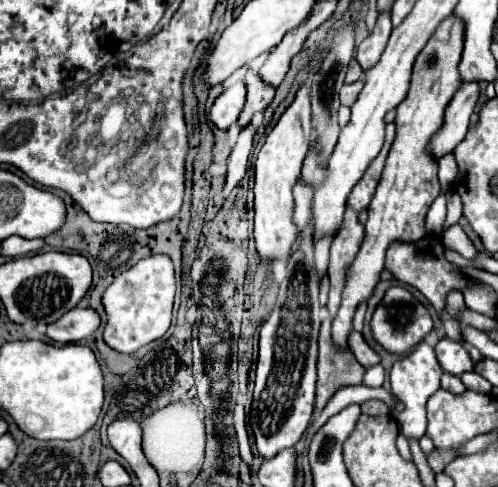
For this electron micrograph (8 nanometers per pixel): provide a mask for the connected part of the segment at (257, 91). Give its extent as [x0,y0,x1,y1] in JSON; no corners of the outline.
[237,69,275,129]

